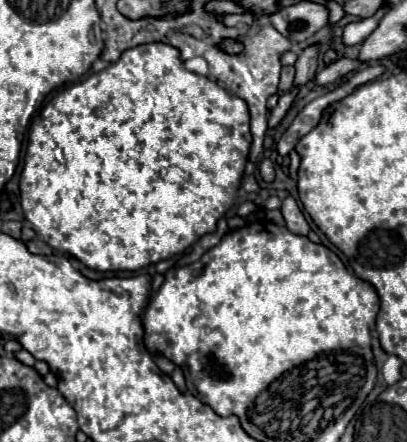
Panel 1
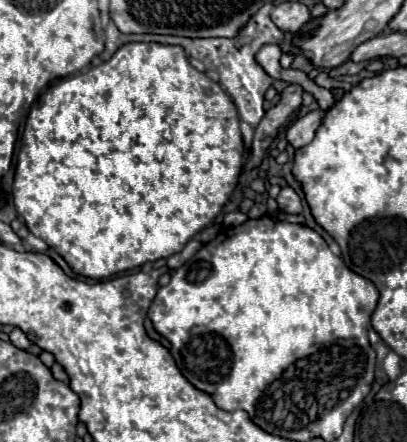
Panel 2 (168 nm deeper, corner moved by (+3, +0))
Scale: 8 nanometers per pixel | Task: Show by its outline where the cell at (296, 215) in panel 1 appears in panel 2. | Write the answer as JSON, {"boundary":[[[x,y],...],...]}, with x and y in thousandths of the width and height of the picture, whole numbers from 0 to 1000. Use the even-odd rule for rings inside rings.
{"boundary":[[[693,423],[693,432],[678,446],[678,455],[683,455],[683,468],[693,477],[703,477],[703,482],[742,482],[737,446],[732,446],[732,437],[717,423]]]}

